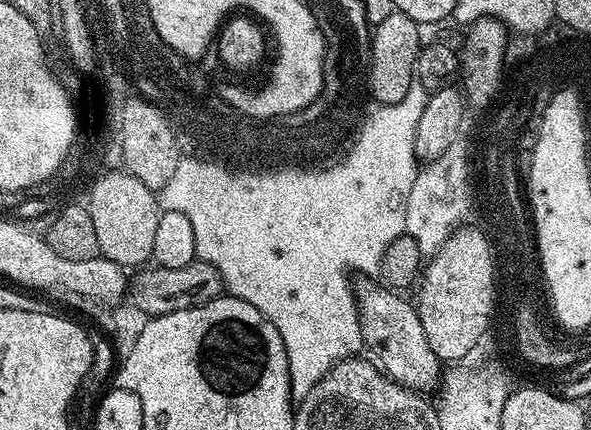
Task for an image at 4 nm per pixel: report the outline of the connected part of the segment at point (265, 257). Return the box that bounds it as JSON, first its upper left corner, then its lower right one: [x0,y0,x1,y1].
[159,82,429,398]

